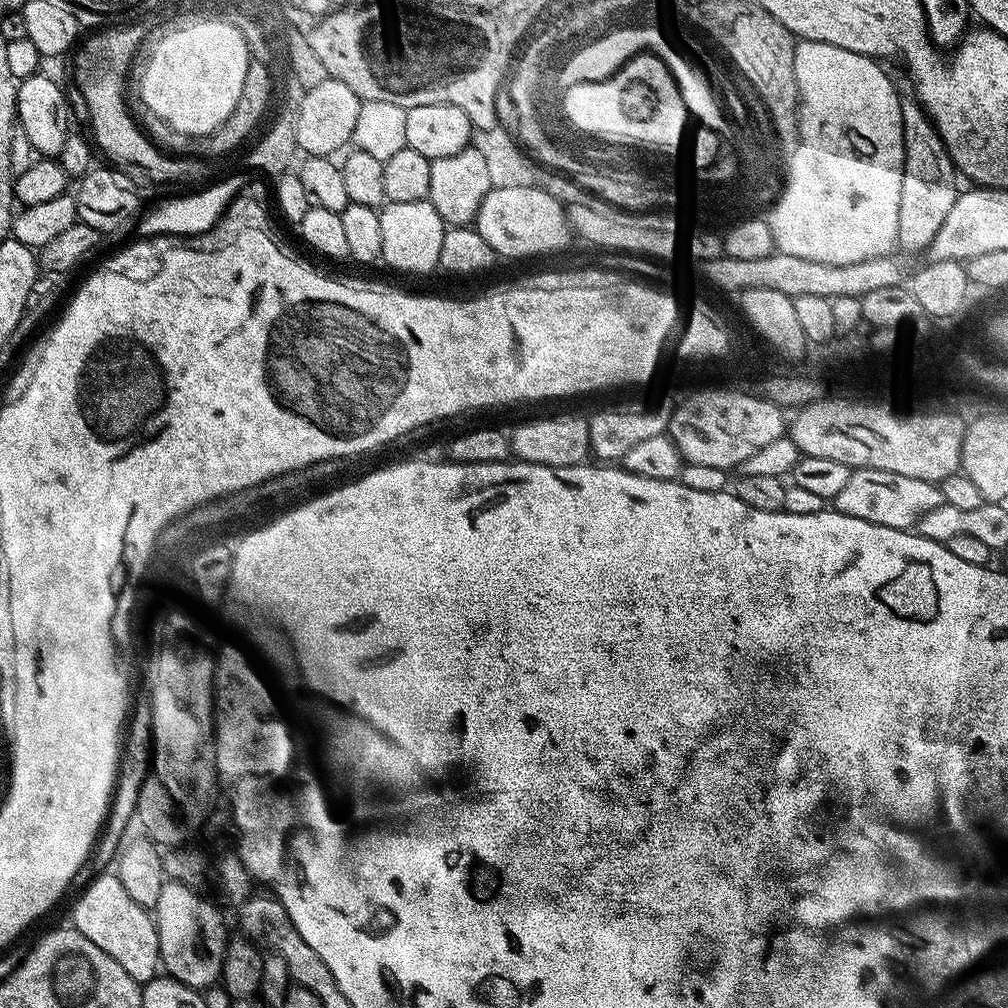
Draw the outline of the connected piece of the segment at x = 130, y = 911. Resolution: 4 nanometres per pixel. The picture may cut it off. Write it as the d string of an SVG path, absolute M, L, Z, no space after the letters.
M100 874L100 877L77 898L72 920L71 923L77 932L90 938L90 942L94 942L94 946L98 946L98 950L106 950L106 954L110 954L110 958L114 958L114 962L118 962L118 966L122 966L122 970L126 970L126 974L130 974L130 978L137 980L141 986L147 984L149 980L153 980L161 971L156 921L150 915L149 909L138 906L138 902L134 902L134 898L130 898L130 894L126 894L122 882L114 874Z

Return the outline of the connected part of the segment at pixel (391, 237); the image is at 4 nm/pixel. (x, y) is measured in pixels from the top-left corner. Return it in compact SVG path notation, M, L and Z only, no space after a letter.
M431 200L388 202L379 209L382 226L382 260L400 272L428 272L439 265L446 225Z

